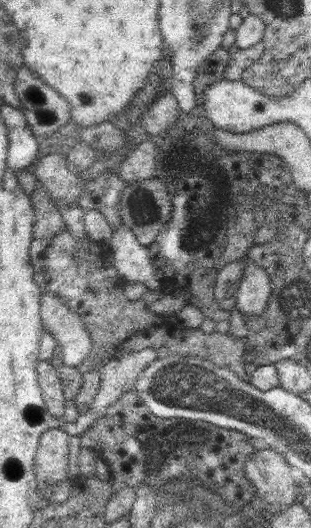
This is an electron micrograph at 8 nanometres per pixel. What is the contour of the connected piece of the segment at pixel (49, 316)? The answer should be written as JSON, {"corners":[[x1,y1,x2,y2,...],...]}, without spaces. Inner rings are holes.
{"corners":[[53,292,41,294,41,326,57,342,65,366,77,368,91,356,91,338,67,302]]}

